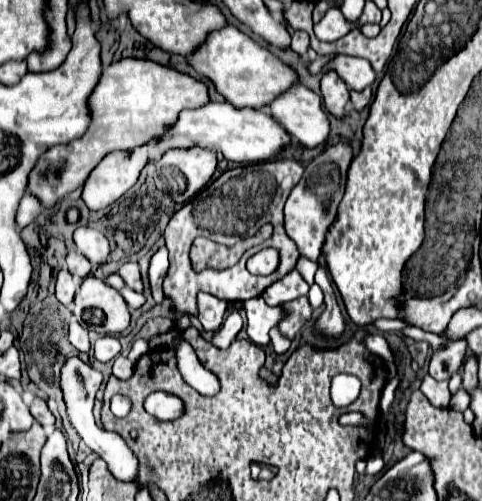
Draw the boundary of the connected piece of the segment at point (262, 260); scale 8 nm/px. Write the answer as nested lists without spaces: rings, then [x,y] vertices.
[[[268,248],[268,250],[260,250],[258,254],[254,254],[250,260],[248,260],[248,270],[252,274],[270,274],[276,270],[276,264],[278,264],[278,254]]]

